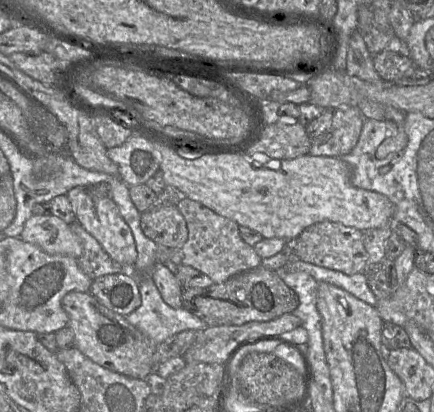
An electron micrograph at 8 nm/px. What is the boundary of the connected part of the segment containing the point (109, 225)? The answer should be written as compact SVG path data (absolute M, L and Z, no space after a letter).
M76 186L69 190L66 196L73 208L76 221L100 243L114 261L125 269L131 269L137 260L135 240L113 199L95 195L90 191L90 186Z

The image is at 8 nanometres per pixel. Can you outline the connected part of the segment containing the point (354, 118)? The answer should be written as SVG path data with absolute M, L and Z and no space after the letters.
M344 106L334 110L330 127L311 139L309 155L341 157L357 144L365 118L357 106Z

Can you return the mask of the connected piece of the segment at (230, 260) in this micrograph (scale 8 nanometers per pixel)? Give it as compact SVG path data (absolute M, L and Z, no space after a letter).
M175 197L175 204L186 221L188 239L179 250L160 249L157 245L157 263L164 264L170 259L178 266L191 266L206 274L214 283L222 283L239 273L261 266L263 259L254 247L242 240L236 222L187 197Z

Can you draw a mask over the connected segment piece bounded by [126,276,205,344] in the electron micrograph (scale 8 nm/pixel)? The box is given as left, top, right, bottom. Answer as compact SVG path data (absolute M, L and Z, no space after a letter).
M150 276L137 277L137 279L141 305L135 311L127 315L126 319L132 326L137 328L154 343L160 344L169 337L185 330L201 331L205 328L205 323L201 319L194 316L183 307L174 309L166 304Z

